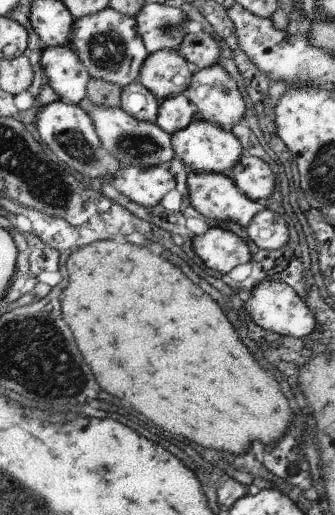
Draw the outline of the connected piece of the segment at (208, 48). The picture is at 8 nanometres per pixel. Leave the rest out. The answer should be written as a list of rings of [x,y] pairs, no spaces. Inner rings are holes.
[[[207,32],[188,33],[178,52],[196,69],[216,64],[220,58],[220,46]]]

